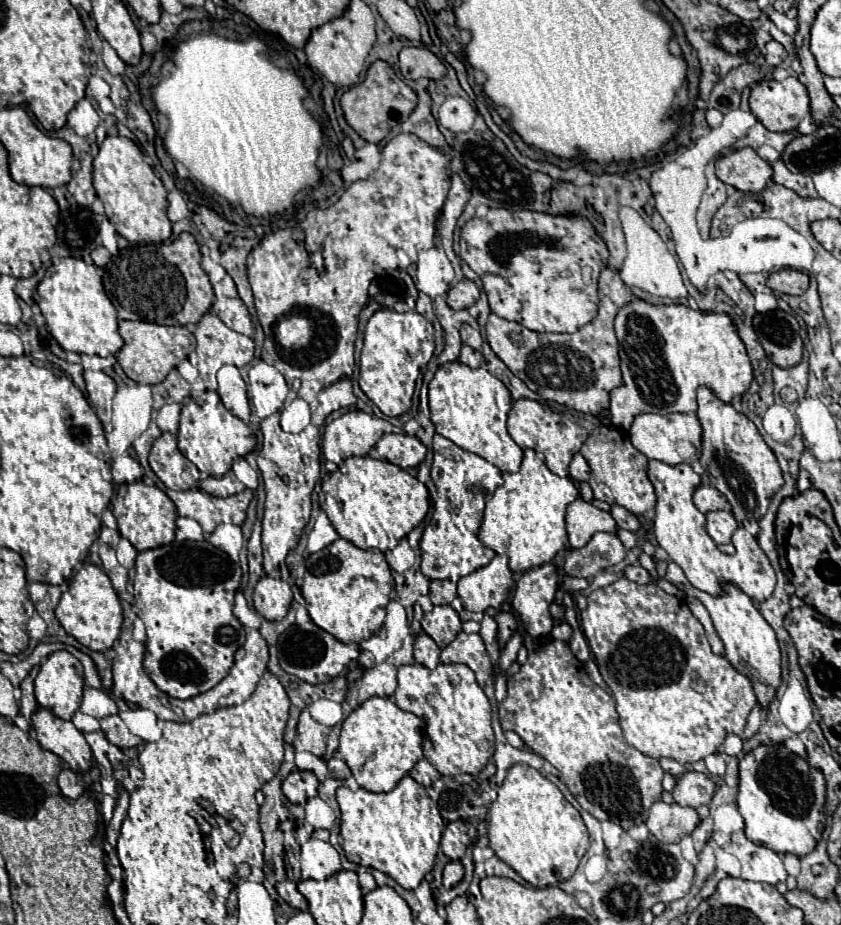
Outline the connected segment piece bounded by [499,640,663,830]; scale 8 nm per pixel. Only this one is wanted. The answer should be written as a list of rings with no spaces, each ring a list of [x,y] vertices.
[[[553,640],[539,654],[529,654],[527,662],[517,674],[507,680],[507,698],[499,704],[499,722],[505,730],[513,730],[535,754],[551,762],[559,770],[559,778],[565,782],[569,792],[597,820],[611,820],[623,830],[647,822],[649,808],[661,800],[663,770],[659,760],[649,758],[629,746],[623,738],[615,700],[611,694],[595,686],[583,670],[583,664],[571,654],[567,642]]]

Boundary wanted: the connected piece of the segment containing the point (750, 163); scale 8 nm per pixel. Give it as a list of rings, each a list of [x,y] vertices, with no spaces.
[[[741,148],[715,162],[717,178],[741,192],[761,192],[773,176],[773,170],[763,162],[753,148]]]

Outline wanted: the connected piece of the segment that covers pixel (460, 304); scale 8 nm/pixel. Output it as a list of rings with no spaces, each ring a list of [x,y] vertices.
[[[463,278],[459,284],[455,284],[449,292],[447,292],[447,304],[453,310],[465,310],[471,308],[475,302],[479,300],[479,288],[475,286],[475,282]]]

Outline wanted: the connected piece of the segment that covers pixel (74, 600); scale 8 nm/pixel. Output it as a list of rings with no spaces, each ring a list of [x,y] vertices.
[[[85,564],[75,572],[75,578],[69,584],[67,592],[61,594],[55,616],[69,636],[95,652],[111,650],[113,642],[119,638],[123,624],[123,608],[119,604],[119,596],[115,594],[107,574],[103,574],[103,570],[93,564]]]

